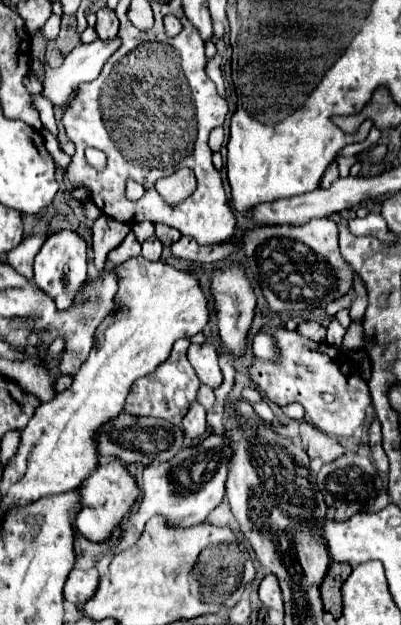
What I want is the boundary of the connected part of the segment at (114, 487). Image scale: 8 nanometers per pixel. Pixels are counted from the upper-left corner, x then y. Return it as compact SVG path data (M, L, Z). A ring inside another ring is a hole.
M110 461L110 463L98 463L94 473L88 475L80 483L80 493L82 493L82 509L76 515L76 529L94 543L104 543L104 539L110 537L110 533L120 525L120 519L128 513L128 507L136 501L138 495L138 485L136 479L126 471L126 467L120 461Z

